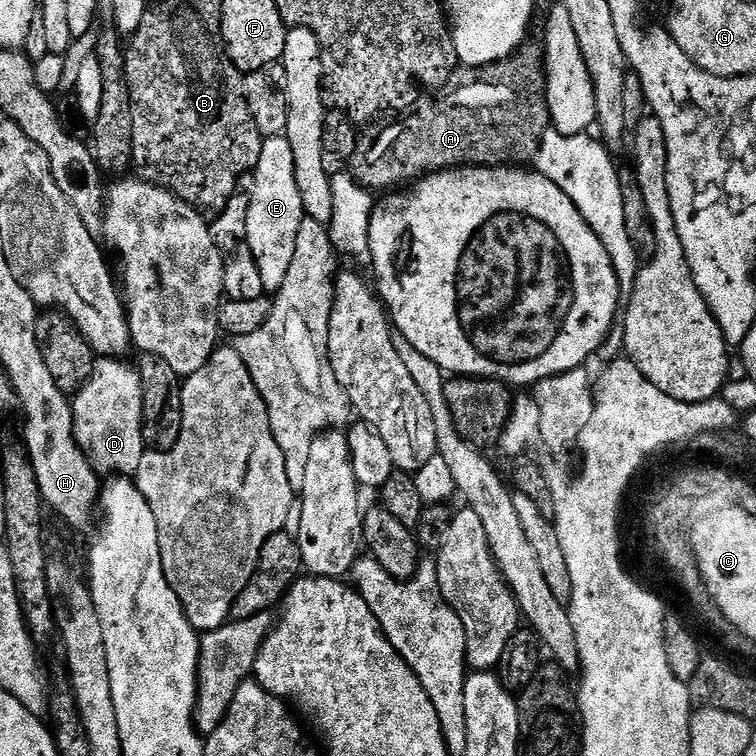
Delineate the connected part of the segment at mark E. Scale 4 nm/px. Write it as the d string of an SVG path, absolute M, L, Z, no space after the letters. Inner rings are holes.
M278 135L265 139L259 162L252 172L253 178L254 188L245 211L246 238L258 262L258 274L262 274L265 293L275 294L286 282L290 262L294 260L301 222L306 218L298 192L297 174L294 173L294 152L287 137Z

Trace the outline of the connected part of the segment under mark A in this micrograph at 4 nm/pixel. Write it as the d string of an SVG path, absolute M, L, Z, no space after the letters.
M528 40L507 60L500 60L486 67L457 67L443 87L423 95L409 109L403 111L401 116L402 120L388 125L380 132L377 125L369 125L367 128L372 137L364 131L357 137L349 173L365 190L376 194L380 190L386 192L409 185L434 172L456 167L527 165L535 161L541 140L551 127L544 47L539 41Z

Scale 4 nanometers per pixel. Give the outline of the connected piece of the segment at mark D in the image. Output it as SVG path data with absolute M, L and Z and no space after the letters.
M120 358L97 359L90 378L71 401L76 443L101 473L131 477L142 462L144 442L144 391L139 371Z

